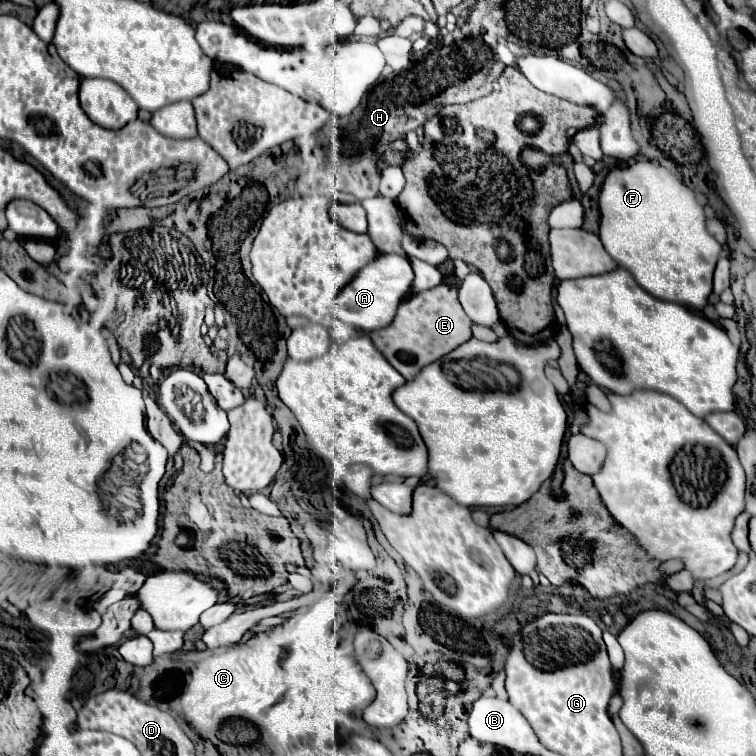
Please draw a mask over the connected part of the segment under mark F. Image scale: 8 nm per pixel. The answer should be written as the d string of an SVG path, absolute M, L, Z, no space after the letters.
M635 162L609 172L601 188L599 210L599 238L605 250L635 276L643 290L691 310L705 308L721 244L707 232L703 206L687 186L663 166Z

